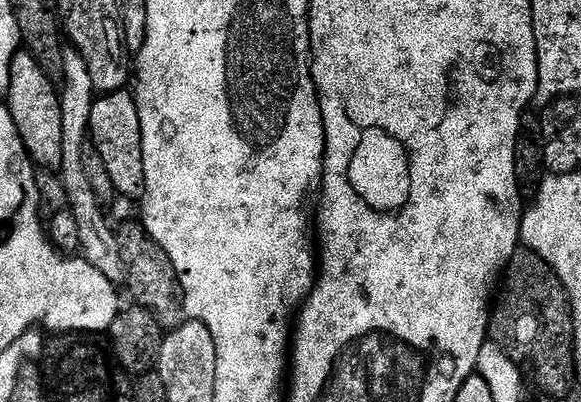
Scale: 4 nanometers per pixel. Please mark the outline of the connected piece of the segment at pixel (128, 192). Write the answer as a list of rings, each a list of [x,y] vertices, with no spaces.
[[[130,90],[103,93],[96,98],[89,139],[97,153],[101,153],[101,161],[105,161],[105,169],[116,192],[127,199],[142,200],[145,189],[145,161],[141,149],[141,117],[137,113],[135,96]]]

